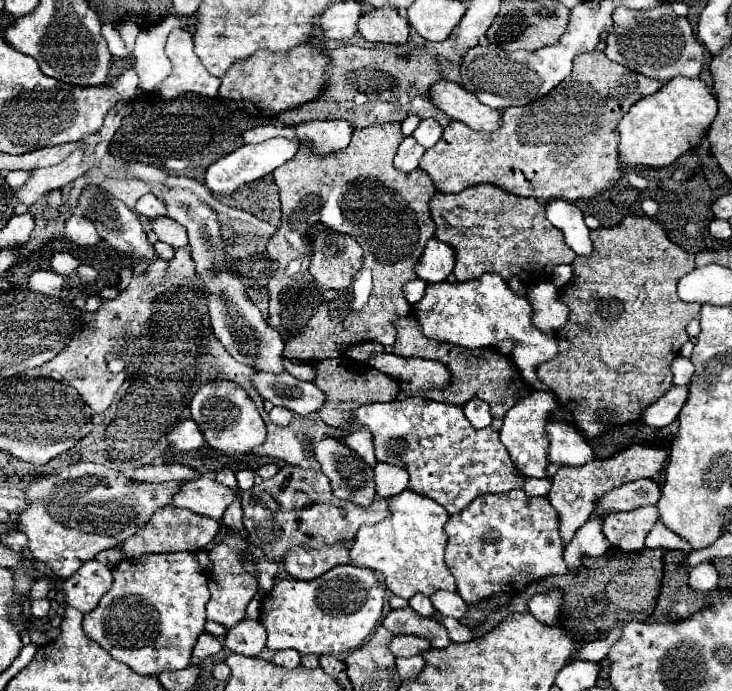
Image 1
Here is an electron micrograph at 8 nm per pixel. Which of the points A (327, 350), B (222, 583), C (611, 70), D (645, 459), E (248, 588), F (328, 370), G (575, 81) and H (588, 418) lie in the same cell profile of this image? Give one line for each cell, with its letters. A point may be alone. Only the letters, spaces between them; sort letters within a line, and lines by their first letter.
A
B E
C G
D
F
H

